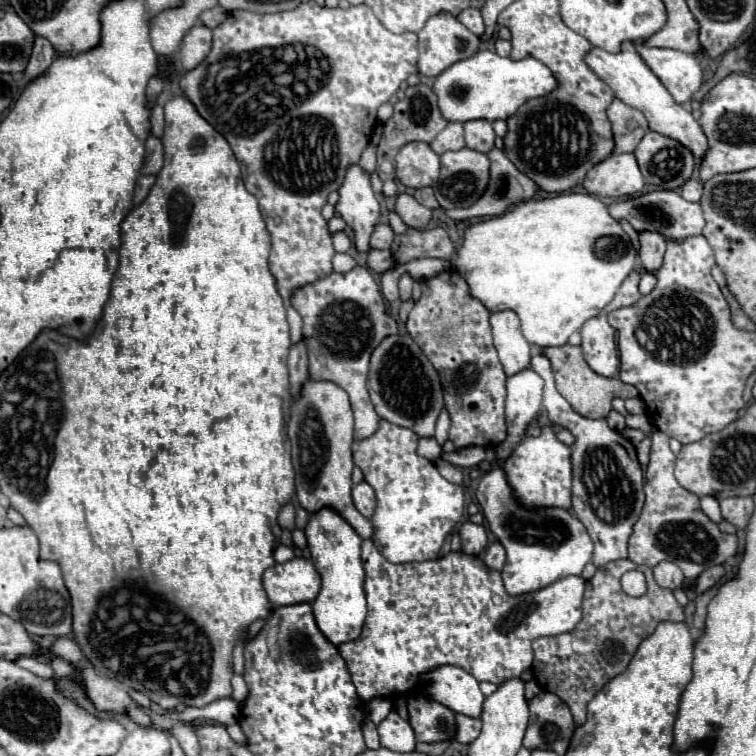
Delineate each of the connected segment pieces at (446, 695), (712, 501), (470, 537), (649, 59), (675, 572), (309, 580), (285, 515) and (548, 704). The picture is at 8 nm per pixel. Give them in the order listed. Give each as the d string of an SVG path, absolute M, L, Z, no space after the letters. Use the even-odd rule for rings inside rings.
M442 665L426 675L420 675L420 681L426 687L426 695L430 695L438 703L446 703L456 713L468 717L480 717L484 695L478 687L478 681L454 665Z
M712 495L702 497L702 511L704 511L714 523L720 523L720 521L722 521L722 515L720 515L720 503L718 503L716 497L712 497Z
M466 521L460 527L460 541L462 541L462 553L478 555L478 553L482 553L486 549L486 543L488 543L486 529L482 525Z
M636 43L636 47L638 55L642 55L644 63L654 71L654 75L662 81L676 103L690 101L690 97L700 89L704 73L700 71L696 55L676 49L646 47L642 43Z
M662 561L652 571L654 571L656 583L660 587L666 587L666 589L678 589L682 585L682 581L684 581L682 571L672 561Z
M294 557L266 569L264 589L276 607L312 603L320 591L320 575L310 559Z
M286 503L286 505L280 509L280 513L278 513L278 525L280 525L282 529L294 531L294 513L296 513L294 503Z
M540 691L530 701L530 723L524 735L524 747L548 749L564 755L574 733L574 719L568 705L554 693Z

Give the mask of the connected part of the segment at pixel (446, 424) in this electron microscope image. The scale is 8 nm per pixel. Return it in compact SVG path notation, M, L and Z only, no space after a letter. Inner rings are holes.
M444 409L444 411L440 413L440 417L438 417L436 435L434 435L434 439L436 439L440 445L446 443L446 439L448 439L448 429L450 429L450 415L448 415L448 411Z

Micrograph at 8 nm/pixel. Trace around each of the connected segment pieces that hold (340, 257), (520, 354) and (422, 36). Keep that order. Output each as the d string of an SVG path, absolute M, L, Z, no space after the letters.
M336 253L334 255L334 271L338 273L346 273L354 269L354 259L348 253Z
M500 311L490 315L494 347L498 351L504 373L516 375L530 367L530 343L520 331L520 321L514 311Z
M440 11L438 15L430 17L424 25L424 29L418 33L418 51L420 51L420 57L418 57L418 71L420 75L426 75L426 77L436 77L440 75L446 67L450 67L452 63L456 61L462 61L462 59L468 59L472 57L480 47L480 39L468 31L460 21L458 17L446 13L446 11Z

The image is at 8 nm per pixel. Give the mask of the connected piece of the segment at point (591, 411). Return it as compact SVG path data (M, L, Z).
M572 345L544 347L542 353L552 363L552 371L554 371L554 377L556 377L556 389L560 391L560 395L574 407L574 411L578 411L580 415L584 415L588 419L604 419L612 409L614 397L622 397L622 399L638 397L638 389L622 383L618 377L602 377L602 375L594 373L588 367L588 363L584 361L580 347L572 347Z

